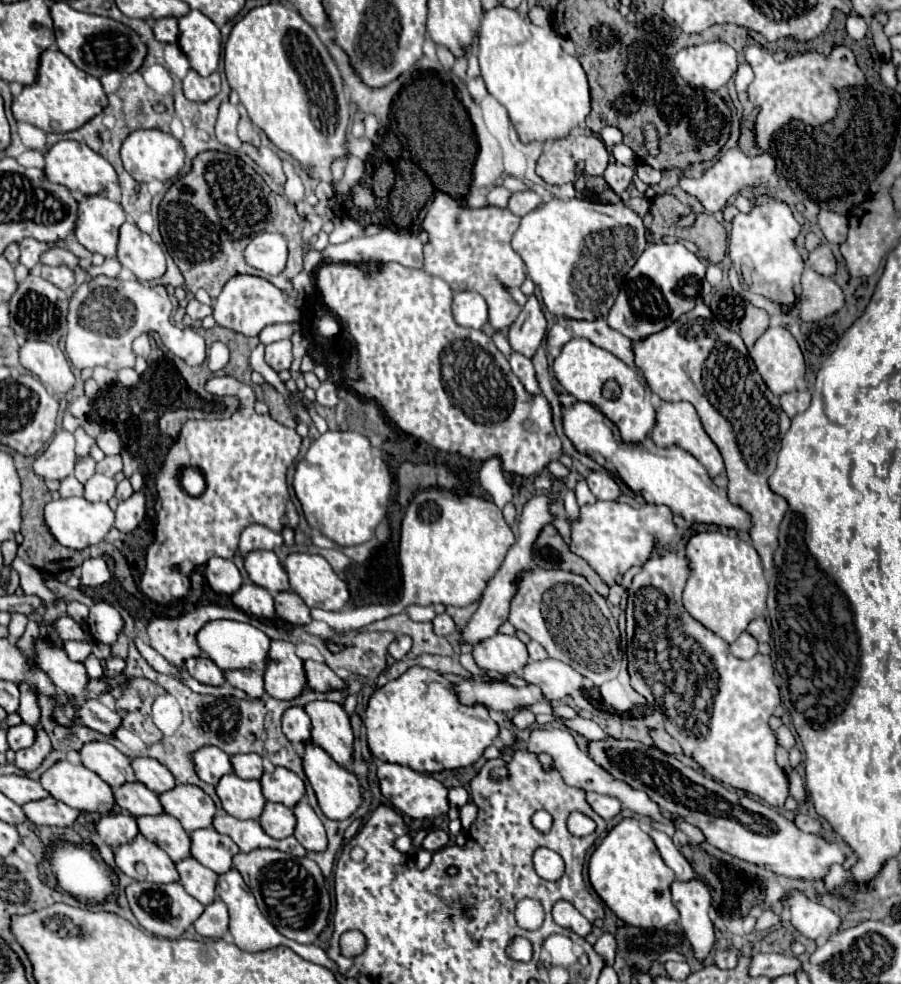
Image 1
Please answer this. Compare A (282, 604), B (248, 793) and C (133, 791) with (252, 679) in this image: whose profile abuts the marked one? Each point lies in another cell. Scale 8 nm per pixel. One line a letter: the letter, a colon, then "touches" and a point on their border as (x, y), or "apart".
A: apart
B: apart
C: apart

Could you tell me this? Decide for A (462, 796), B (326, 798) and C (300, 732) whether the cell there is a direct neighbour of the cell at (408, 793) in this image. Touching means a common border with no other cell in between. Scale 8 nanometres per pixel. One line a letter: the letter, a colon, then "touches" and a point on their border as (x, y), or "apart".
A: touches (448, 797)
B: apart
C: apart

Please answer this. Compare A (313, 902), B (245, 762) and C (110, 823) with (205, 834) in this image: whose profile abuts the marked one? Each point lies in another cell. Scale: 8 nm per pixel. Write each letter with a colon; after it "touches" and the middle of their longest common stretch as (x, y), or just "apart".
A: touches (232, 857)
B: apart
C: apart

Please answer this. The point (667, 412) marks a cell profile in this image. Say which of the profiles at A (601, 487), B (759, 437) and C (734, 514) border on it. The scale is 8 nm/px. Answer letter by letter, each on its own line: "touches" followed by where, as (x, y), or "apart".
A: apart
B: touches (702, 426)
C: touches (685, 451)

